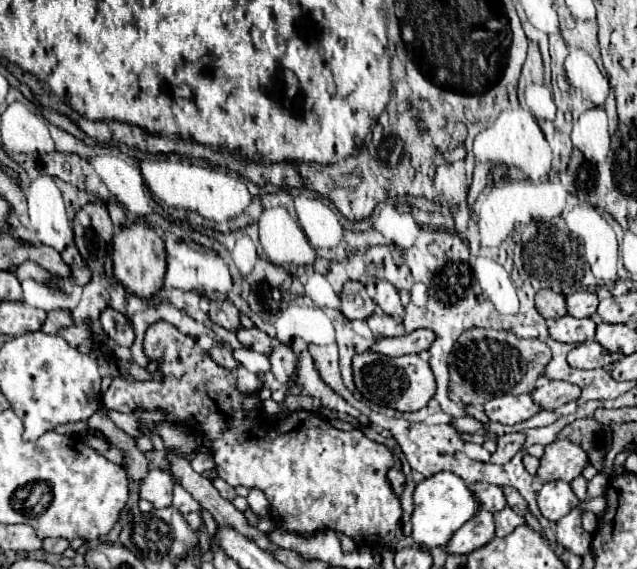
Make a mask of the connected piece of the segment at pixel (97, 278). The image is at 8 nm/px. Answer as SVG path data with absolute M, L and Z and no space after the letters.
M88 203L84 205L76 217L74 217L74 243L82 255L82 259L86 261L86 265L90 267L92 271L92 281L84 287L84 295L82 295L82 301L80 305L72 311L74 319L78 323L59 330L58 334L64 337L69 345L78 347L88 339L88 323L98 327L98 317L100 313L106 309L106 307L112 307L120 313L126 315L126 299L128 299L128 293L126 289L114 279L114 273L112 273L112 235L114 235L114 225L110 221L110 215L108 215L108 209L102 205L102 203Z

